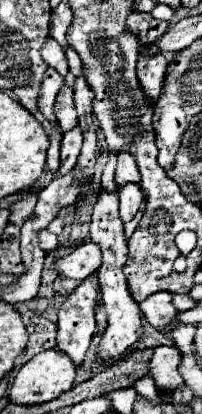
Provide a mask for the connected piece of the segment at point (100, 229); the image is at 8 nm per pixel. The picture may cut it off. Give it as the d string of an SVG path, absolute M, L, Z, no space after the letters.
M101 189L95 209L93 209L93 221L91 221L91 241L97 243L103 251L103 265L97 271L99 275L99 287L103 295L103 305L107 311L109 327L101 337L101 357L103 359L117 359L127 347L135 343L135 339L141 337L141 309L133 301L133 297L127 291L127 281L123 275L123 265L127 261L127 239L123 233L123 221L119 217L119 195L109 193L107 189Z

